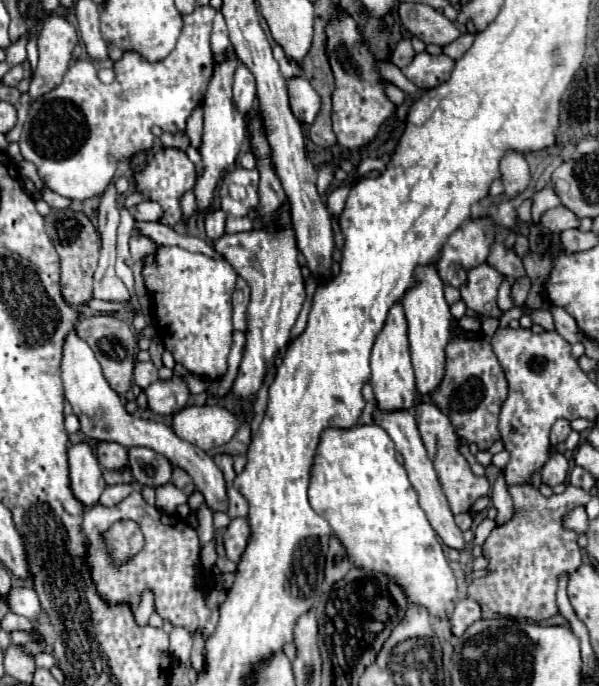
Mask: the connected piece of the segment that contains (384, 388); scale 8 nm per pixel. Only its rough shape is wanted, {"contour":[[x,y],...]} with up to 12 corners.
{"contour":[[394,303],[370,357],[378,407],[416,405],[408,327]]}

